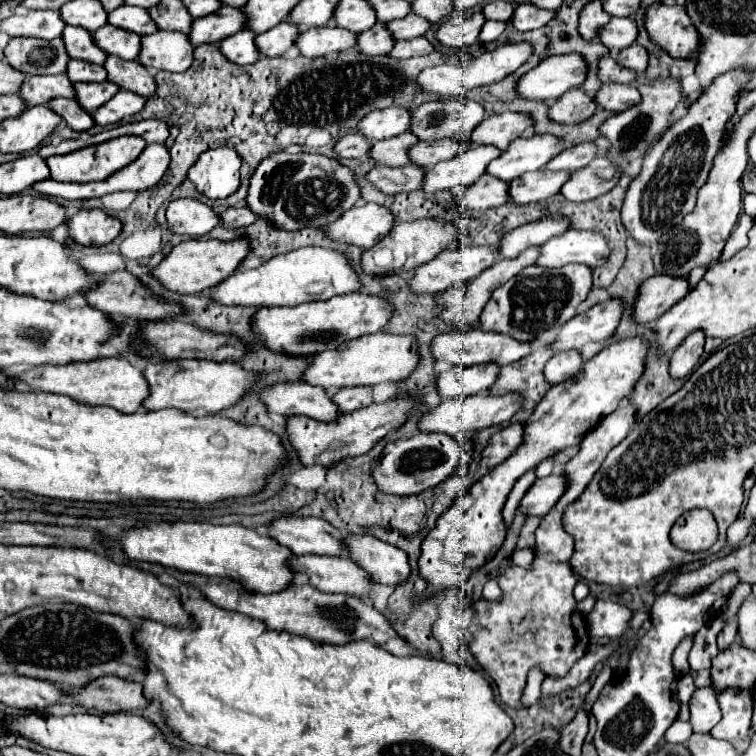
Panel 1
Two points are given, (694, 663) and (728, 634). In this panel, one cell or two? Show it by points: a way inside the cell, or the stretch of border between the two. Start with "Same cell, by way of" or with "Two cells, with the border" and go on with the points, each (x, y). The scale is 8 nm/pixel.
Two cells, with the border (720, 651), (716, 642), (716, 638), (722, 630)

